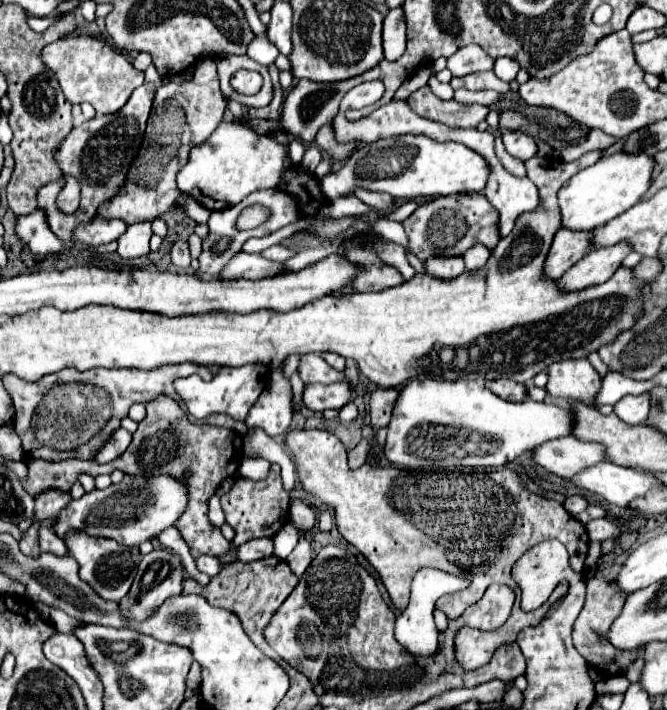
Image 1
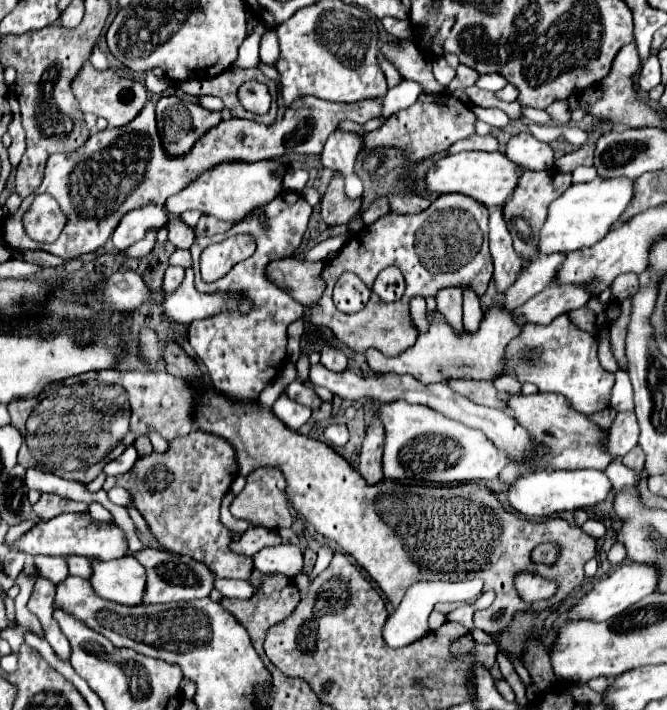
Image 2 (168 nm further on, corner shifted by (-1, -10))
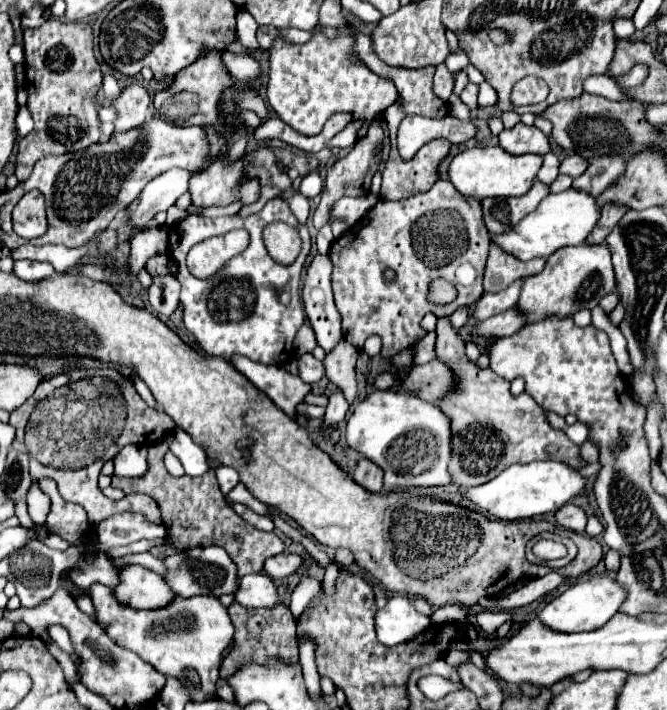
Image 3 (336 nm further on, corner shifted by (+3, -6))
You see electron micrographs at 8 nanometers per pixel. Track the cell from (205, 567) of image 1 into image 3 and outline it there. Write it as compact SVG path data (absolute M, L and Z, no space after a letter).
M247 574L239 578L239 588L235 590L235 600L249 608L275 606L279 594L275 582L267 574Z

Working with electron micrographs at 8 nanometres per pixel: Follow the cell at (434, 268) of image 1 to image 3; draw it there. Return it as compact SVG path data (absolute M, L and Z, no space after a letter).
M449 316L437 318L435 350L439 360L451 364L451 370L459 374L459 392L439 404L453 424L453 458L449 470L455 484L479 486L511 464L529 464L535 460L557 460L575 468L587 466L579 454L579 446L563 430L551 428L543 408L527 392L511 396L505 378L499 378L491 368L481 370L465 358L463 338L451 326Z

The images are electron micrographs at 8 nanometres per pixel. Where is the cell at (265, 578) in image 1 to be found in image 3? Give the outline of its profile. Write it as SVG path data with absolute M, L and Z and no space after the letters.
M281 600L273 608L245 608L239 602L233 602L229 606L231 622L235 624L235 644L229 652L229 656L221 664L221 678L229 678L237 670L241 670L245 664L257 662L267 664L269 658L277 658L285 664L297 664L299 662L299 650L295 640L295 618Z

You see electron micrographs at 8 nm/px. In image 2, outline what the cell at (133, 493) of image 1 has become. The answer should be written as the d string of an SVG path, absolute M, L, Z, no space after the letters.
M59 514L47 522L37 522L29 532L19 536L11 550L19 550L31 556L97 556L101 560L113 560L121 558L127 552L127 542L123 536L123 530L117 526L107 524L95 524L89 514Z

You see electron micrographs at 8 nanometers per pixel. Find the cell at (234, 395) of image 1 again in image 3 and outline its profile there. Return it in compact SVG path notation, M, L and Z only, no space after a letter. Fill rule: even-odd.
M275 198L265 204L259 214L249 218L225 216L225 218L201 218L201 216L187 216L179 224L175 224L169 232L169 250L173 262L179 266L177 280L181 284L181 304L183 304L183 320L187 330L195 336L199 348L207 356L219 356L227 362L235 354L245 356L253 362L265 365L284 364L290 358L293 349L293 338L297 330L305 322L305 312L299 294L299 280L301 268L309 254L311 242L307 228L301 228L301 252L297 260L289 266L277 264L263 244L263 230L273 222L285 222L289 226L297 226L297 218L293 216L287 200ZM233 228L247 228L251 234L249 248L231 258L227 266L223 266L215 276L199 280L191 276L185 264L185 256L189 248L205 238L225 234Z

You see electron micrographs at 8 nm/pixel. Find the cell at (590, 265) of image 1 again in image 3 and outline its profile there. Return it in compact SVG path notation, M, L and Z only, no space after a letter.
M513 306L513 308L505 310L505 312L499 312L499 314L487 318L487 320L483 320L481 324L477 324L475 332L481 334L481 336L485 336L485 338L511 336L511 334L519 332L521 326L525 326L523 318L525 318L523 312L517 306Z

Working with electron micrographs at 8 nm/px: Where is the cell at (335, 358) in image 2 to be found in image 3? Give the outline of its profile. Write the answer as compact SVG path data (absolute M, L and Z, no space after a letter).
M317 254L311 260L303 280L301 296L309 324L317 336L317 344L325 352L331 352L341 342L343 332L341 332L341 316L333 304L329 256Z

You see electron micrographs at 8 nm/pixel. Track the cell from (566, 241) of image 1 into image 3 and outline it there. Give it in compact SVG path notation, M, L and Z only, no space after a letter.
M525 278L515 280L511 286L507 286L505 290L497 292L497 294L483 294L481 300L479 300L479 302L475 304L475 308L473 308L473 316L475 316L477 320L487 320L487 318L491 318L493 314L499 314L499 312L515 306L517 300L519 300L519 290L521 290L521 286L523 286L523 280L525 280Z

